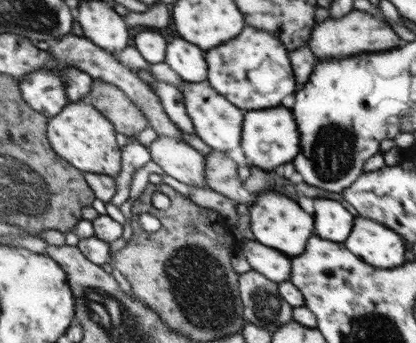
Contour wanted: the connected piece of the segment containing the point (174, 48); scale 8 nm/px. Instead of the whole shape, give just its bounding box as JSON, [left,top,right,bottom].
[164,33,208,83]

